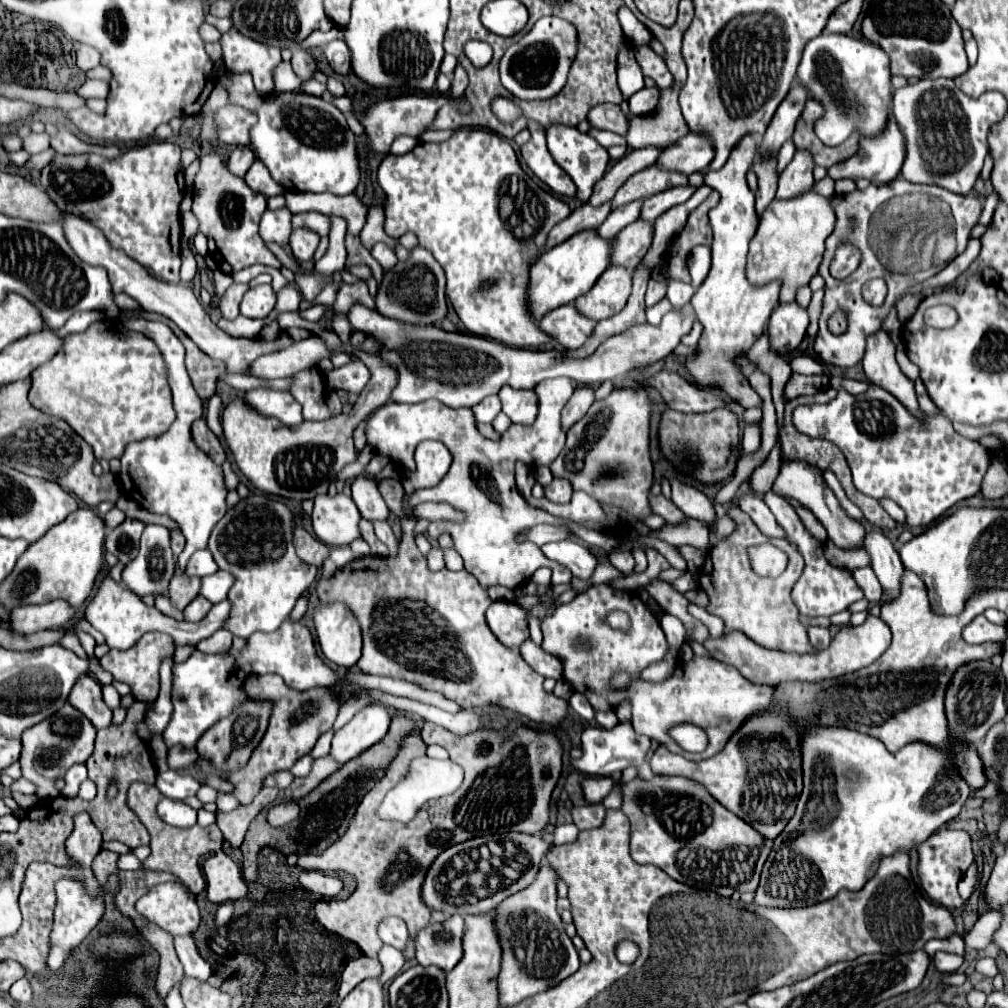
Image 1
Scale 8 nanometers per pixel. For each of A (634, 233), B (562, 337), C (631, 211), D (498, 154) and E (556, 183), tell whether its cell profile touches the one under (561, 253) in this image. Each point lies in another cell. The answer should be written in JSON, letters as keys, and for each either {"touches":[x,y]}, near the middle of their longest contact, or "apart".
{"A":{"touches":[609,253]},"B":{"touches":[555,308]},"C":{"touches":[600,236]},"D":{"touches":[527,288]},"E":"apart"}

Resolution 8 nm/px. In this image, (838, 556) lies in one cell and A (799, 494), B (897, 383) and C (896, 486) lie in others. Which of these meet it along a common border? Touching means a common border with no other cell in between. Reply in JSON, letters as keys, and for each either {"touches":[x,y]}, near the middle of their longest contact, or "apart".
{"A":{"touches":[843,548]},"B":"apart","C":"apart"}

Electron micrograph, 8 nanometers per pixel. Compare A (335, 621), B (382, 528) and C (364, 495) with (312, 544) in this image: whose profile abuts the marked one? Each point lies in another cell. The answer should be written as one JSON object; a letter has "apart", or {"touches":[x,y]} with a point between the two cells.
{"A":"apart","B":"apart","C":"apart"}

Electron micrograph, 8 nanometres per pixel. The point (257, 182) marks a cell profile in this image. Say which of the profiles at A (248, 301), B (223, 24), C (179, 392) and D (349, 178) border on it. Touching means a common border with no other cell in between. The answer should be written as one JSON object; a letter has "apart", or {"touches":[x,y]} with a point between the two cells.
{"A":"apart","B":"apart","C":"apart","D":{"touches":[270,174]}}

